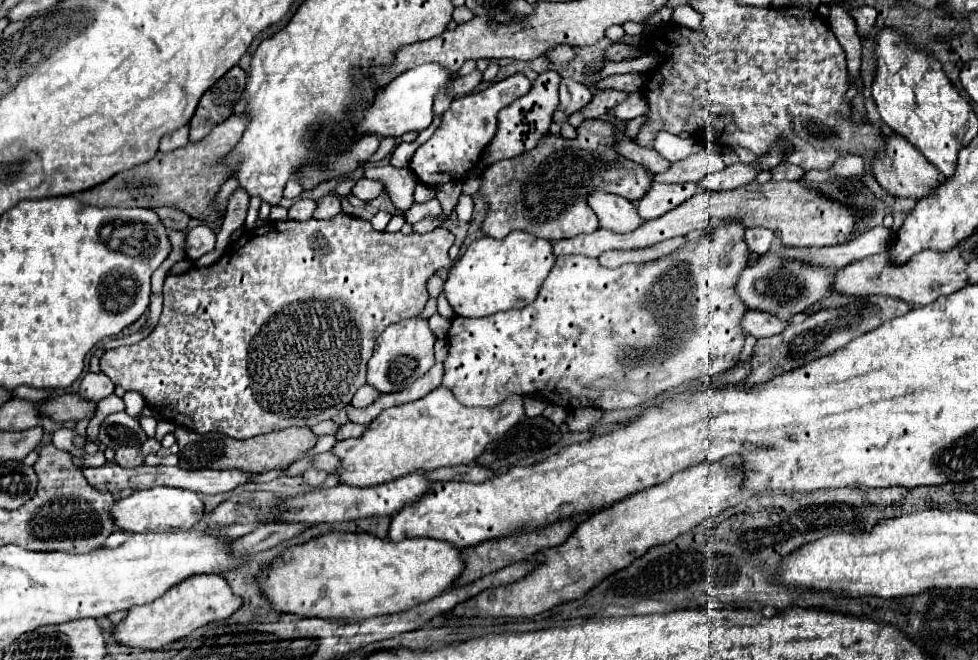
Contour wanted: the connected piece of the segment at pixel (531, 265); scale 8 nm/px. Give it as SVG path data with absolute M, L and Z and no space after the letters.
M523 230L509 232L503 240L483 236L473 240L465 254L453 264L443 286L443 296L453 312L465 318L481 318L511 308L523 308L537 298L553 264L555 256L549 240L541 240Z

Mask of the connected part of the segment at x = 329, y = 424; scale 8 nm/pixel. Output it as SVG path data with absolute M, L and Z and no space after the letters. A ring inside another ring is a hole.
M325 420L325 422L315 424L311 430L313 430L317 436L321 436L321 434L337 434L339 426L337 426L333 420Z

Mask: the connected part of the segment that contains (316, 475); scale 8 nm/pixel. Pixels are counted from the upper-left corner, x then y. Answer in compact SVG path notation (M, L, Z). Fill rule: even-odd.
M307 470L307 472L303 474L303 480L305 480L305 484L317 488L317 486L323 484L325 476L327 476L327 472L323 472L323 470Z

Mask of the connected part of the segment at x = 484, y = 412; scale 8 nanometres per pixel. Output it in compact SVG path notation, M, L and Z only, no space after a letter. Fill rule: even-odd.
M439 386L415 402L407 402L407 404L383 410L379 414L379 418L367 426L363 436L337 442L333 446L333 454L341 462L341 466L339 466L341 484L367 488L367 486L391 482L395 478L407 476L407 474L417 472L417 470L437 470L441 466L471 464L477 458L477 454L481 454L481 450L485 450L485 446L489 442L493 442L493 438L501 438L501 434L505 434L505 430L513 428L523 414L525 412L523 412L523 398L521 396L507 398L497 408L469 408L469 406L459 404L457 398L447 388Z

